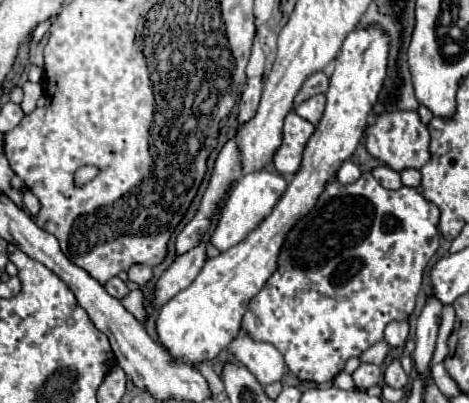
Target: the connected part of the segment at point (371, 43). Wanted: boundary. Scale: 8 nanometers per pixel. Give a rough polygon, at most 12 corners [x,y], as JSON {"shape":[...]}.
{"shape":[[388,32],[344,38],[324,116],[272,214],[156,320],[172,360],[216,358],[288,230],[360,144]]}

